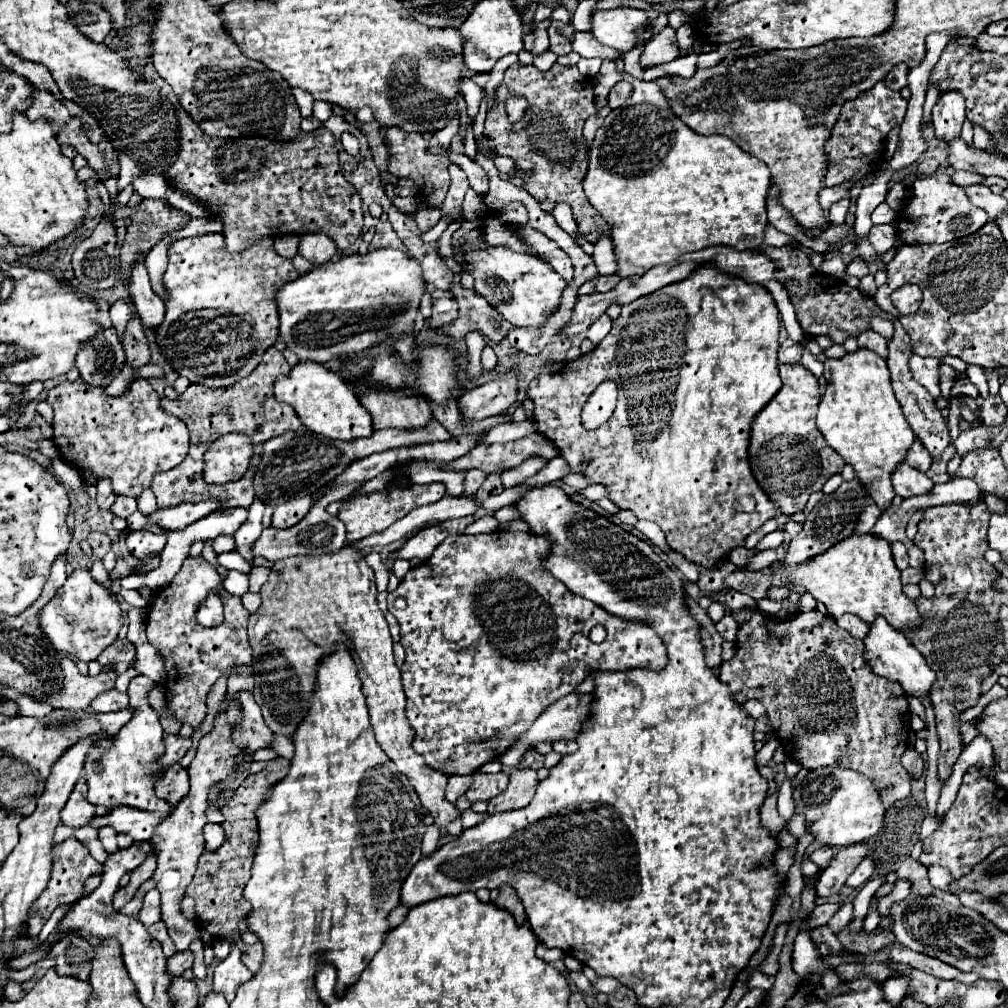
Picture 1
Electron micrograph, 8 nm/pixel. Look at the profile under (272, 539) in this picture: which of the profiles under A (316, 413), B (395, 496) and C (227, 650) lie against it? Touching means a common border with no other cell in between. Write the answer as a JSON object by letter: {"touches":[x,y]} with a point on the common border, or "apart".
{"A":"apart","B":{"touches":[344,527]},"C":"apart"}

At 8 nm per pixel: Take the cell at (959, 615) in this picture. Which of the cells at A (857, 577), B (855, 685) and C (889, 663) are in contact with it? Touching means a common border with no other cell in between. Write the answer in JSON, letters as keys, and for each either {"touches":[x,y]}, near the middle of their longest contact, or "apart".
{"A":{"touches":[919,616]},"B":"apart","C":{"touches":[925,659]}}

